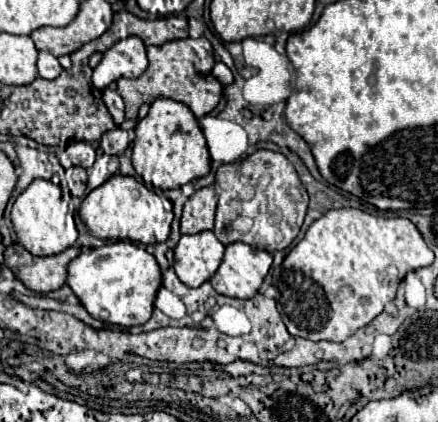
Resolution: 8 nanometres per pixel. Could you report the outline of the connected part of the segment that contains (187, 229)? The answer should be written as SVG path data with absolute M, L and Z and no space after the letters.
M211 185L195 191L183 207L181 233L201 233L213 229L215 205L217 205L217 197Z

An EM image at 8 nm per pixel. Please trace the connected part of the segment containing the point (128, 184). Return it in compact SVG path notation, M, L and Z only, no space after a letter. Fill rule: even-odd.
M113 175L103 185L93 189L79 207L79 217L89 233L99 239L127 239L133 243L163 243L171 233L173 209L153 190L133 177Z

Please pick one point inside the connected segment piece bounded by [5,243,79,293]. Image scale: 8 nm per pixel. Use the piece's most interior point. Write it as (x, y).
(41, 274)

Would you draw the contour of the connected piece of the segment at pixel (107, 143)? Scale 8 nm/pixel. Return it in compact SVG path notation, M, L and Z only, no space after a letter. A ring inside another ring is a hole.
M113 129L113 131L107 131L103 137L101 137L101 149L103 153L109 153L109 155L121 155L127 147L129 147L129 135L127 131L123 129Z

